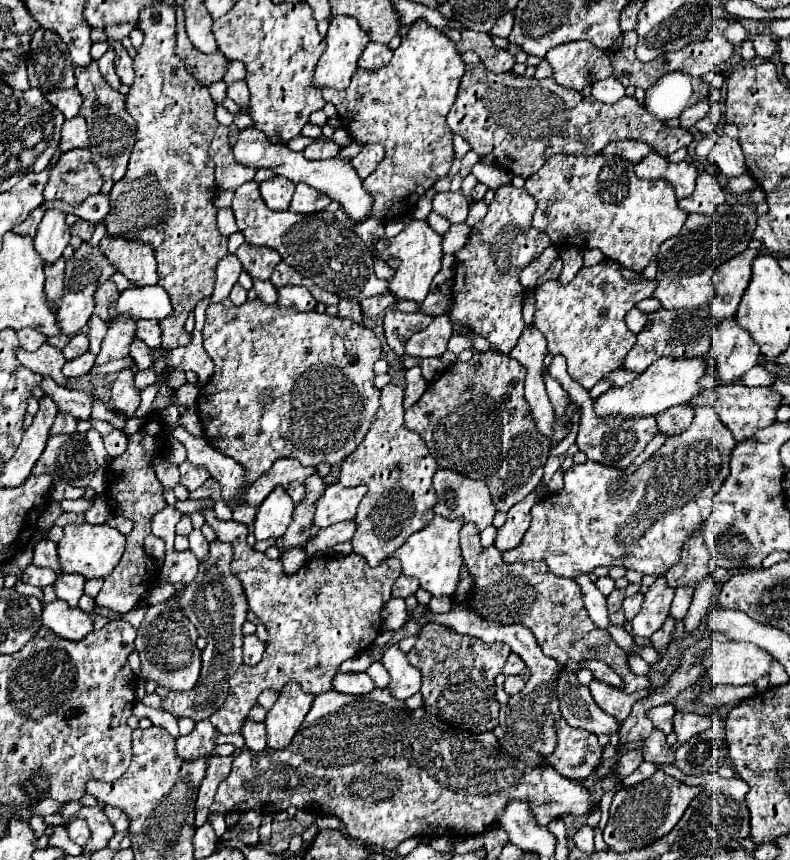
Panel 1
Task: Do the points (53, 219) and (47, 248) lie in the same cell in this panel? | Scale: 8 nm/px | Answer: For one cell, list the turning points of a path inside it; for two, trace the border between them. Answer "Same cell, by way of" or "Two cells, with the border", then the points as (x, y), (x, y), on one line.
Same cell, by way of (46, 234)

